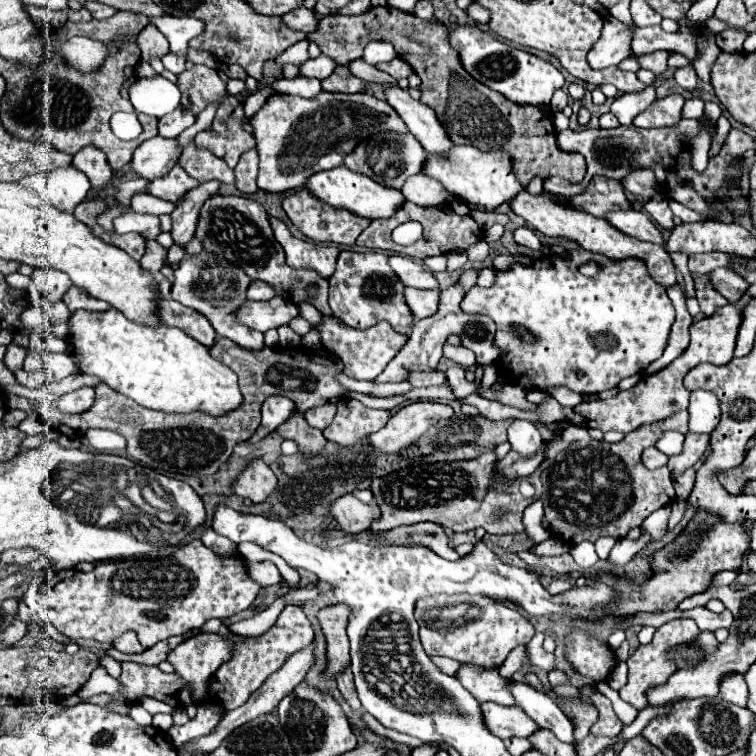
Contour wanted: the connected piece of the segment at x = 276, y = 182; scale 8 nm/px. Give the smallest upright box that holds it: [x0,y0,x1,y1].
[250,90,408,192]

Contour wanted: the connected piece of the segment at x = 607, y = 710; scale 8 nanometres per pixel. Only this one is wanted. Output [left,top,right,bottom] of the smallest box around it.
[580,686,622,736]

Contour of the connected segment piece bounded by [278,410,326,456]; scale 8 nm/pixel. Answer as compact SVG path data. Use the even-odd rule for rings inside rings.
M296 410L296 414L292 414L292 418L288 418L288 422L284 422L284 426L278 428L278 432L284 438L294 440L300 446L300 452L304 452L308 456L318 454L326 444L326 438L322 436L322 430L316 430L316 428L308 426L308 422L304 420L304 416L298 410Z

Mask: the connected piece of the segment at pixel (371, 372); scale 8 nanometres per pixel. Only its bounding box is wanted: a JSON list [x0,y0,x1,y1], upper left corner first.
[316,316,406,380]

